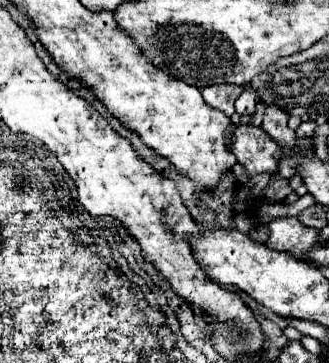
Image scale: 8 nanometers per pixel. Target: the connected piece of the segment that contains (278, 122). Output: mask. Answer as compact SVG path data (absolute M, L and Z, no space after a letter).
M265 106L265 114L263 114L263 124L261 128L273 138L277 140L281 146L293 146L295 140L295 132L287 128L289 116L283 110L277 110L277 106Z

